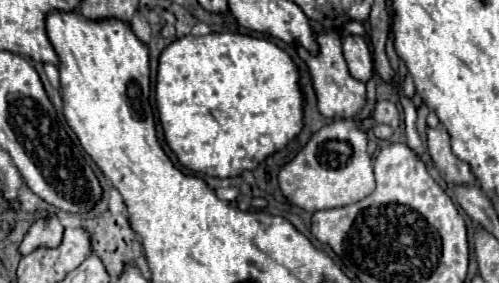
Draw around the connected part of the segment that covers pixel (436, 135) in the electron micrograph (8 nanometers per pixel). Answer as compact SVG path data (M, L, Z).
M426 128L426 142L428 142L428 152L446 180L454 180L460 184L474 184L476 178L470 172L470 166L462 162L460 158L454 156L450 148L450 134L446 128Z

